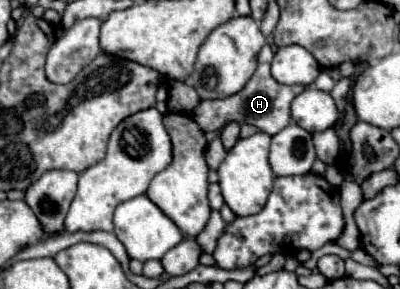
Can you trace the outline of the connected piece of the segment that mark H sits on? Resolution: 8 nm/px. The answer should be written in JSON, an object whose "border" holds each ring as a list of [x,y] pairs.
{"border":[[[264,45],[258,55],[258,69],[242,91],[226,99],[206,99],[206,101],[200,101],[198,107],[194,107],[192,111],[194,121],[204,133],[212,133],[212,131],[216,133],[228,123],[238,123],[238,125],[254,125],[268,135],[276,135],[280,129],[284,129],[290,123],[290,103],[306,87],[304,85],[280,85],[278,81],[274,81],[270,75],[272,55],[274,53],[270,45]]]}

